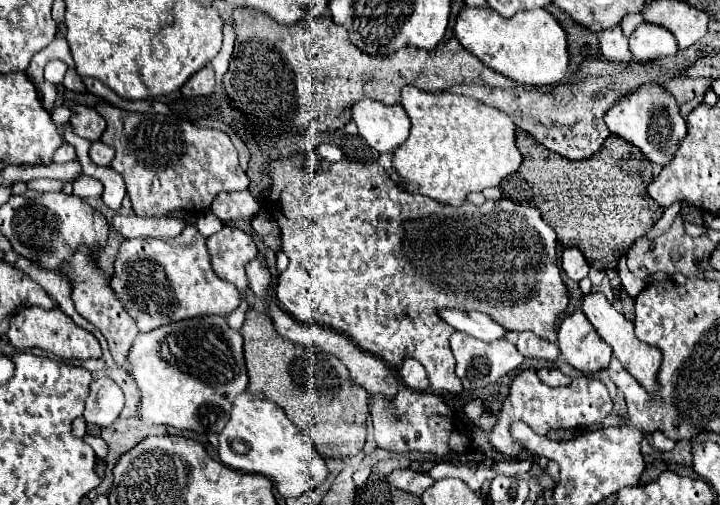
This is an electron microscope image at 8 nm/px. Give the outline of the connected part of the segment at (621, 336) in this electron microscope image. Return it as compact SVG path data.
M589 293L583 297L581 301L581 311L585 313L585 317L589 319L589 323L595 327L595 331L603 337L603 341L607 341L613 349L613 355L621 361L621 365L647 389L647 391L657 391L657 369L661 363L661 351L657 351L657 347L651 347L643 341L639 341L633 333L633 323L627 321L601 293Z

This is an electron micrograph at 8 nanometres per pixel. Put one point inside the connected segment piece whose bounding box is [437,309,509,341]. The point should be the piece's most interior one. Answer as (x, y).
(478, 325)

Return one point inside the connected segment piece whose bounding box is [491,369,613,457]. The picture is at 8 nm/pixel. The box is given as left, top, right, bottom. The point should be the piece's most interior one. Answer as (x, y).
(585, 402)

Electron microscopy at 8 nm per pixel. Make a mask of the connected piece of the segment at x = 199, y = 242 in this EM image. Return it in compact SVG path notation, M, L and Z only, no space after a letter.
M189 223L173 239L125 239L115 259L111 285L143 333L181 319L229 315L241 303L239 289L213 273L205 237Z

